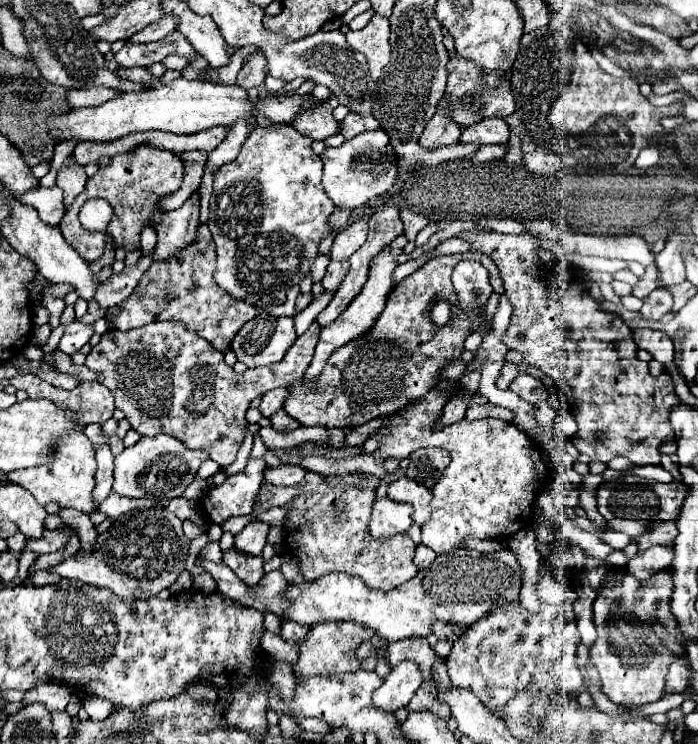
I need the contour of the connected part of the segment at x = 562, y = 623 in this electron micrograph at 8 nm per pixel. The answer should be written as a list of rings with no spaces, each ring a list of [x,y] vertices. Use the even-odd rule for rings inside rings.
[[[541,571],[541,583],[537,589],[540,611],[533,615],[521,605],[509,605],[489,613],[479,625],[467,629],[467,637],[457,641],[445,659],[449,667],[449,677],[455,687],[471,689],[489,709],[505,707],[517,691],[527,689],[535,691],[539,697],[535,703],[535,717],[531,723],[537,723],[539,715],[545,711],[545,703],[557,693],[577,693],[583,679],[577,669],[577,643],[579,633],[571,603],[577,597],[576,590],[563,585],[553,577],[553,573]]]

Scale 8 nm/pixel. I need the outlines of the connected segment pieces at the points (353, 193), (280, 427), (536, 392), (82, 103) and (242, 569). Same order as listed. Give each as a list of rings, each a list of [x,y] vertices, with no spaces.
[[[383,129],[377,131],[363,131],[353,139],[345,141],[337,149],[325,149],[321,155],[323,159],[323,187],[335,207],[347,207],[353,211],[355,207],[363,205],[365,201],[379,197],[381,193],[389,191],[397,177],[397,163],[399,155],[395,153],[393,145],[389,145],[389,137]]]
[[[279,409],[277,413],[273,413],[269,417],[269,421],[271,421],[271,427],[277,429],[277,431],[291,431],[291,429],[299,427],[299,423],[295,419],[291,419],[285,409]]]
[[[517,375],[515,381],[509,385],[509,389],[531,405],[535,405],[537,401],[545,401],[549,397],[549,391],[545,389],[543,381],[535,379],[531,375]]]
[[[105,87],[67,91],[67,103],[71,107],[99,107],[99,105],[103,105],[115,97],[119,97],[119,91],[105,89]]]
[[[235,549],[223,553],[223,563],[247,585],[255,585],[265,573],[261,557],[247,557],[243,553],[237,553]]]

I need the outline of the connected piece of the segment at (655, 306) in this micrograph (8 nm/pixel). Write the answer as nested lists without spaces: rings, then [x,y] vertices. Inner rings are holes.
[[[657,289],[653,291],[645,301],[643,301],[643,307],[641,307],[641,315],[643,319],[647,321],[657,321],[661,319],[665,313],[671,311],[671,305],[673,305],[673,297],[667,289]]]

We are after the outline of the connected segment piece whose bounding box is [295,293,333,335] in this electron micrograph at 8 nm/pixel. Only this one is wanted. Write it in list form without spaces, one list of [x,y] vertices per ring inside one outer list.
[[[321,293],[309,307],[305,307],[301,313],[295,315],[295,331],[297,331],[297,335],[307,331],[307,327],[317,319],[317,315],[329,305],[331,297],[333,297],[333,293]]]

